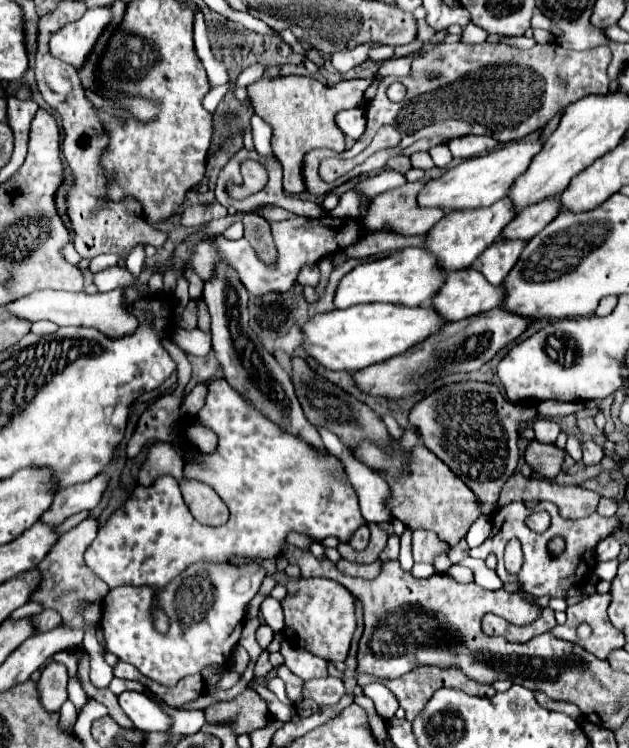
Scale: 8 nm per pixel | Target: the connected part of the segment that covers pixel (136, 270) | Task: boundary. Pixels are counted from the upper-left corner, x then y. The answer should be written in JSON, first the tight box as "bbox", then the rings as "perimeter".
{"bbox":[126,244,146,276],"perimeter":[[[138,244],[138,248],[134,248],[134,252],[130,252],[130,256],[126,258],[126,266],[130,268],[130,272],[134,274],[134,276],[140,276],[140,270],[142,270],[142,266],[144,266],[144,260],[146,260],[146,252],[144,252],[144,244]]]}

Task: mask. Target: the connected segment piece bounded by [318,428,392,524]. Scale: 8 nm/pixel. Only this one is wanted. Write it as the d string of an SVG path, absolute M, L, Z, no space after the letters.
M318 428L318 430L322 434L322 442L326 444L328 452L338 456L338 460L342 460L342 466L346 468L350 484L354 484L364 520L368 524L370 522L378 522L378 524L390 522L392 514L386 508L386 500L390 498L390 490L388 490L388 484L384 482L384 478L380 478L366 464L356 460L352 456L352 452L330 430L326 430L326 428Z

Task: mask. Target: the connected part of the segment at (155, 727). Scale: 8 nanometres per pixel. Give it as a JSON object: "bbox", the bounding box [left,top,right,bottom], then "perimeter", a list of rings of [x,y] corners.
{"bbox":[118,692,172,732],"perimeter":[[[122,692],[118,696],[122,710],[134,722],[138,730],[144,732],[170,732],[172,718],[146,694],[142,692]]]}

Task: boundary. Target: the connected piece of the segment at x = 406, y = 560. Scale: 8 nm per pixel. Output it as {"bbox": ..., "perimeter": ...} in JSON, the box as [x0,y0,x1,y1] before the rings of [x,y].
{"bbox":[398,528,414,570],"perimeter":[[[406,528],[404,534],[400,536],[400,558],[398,560],[404,570],[412,570],[414,560],[412,560],[412,530],[410,528]]]}

